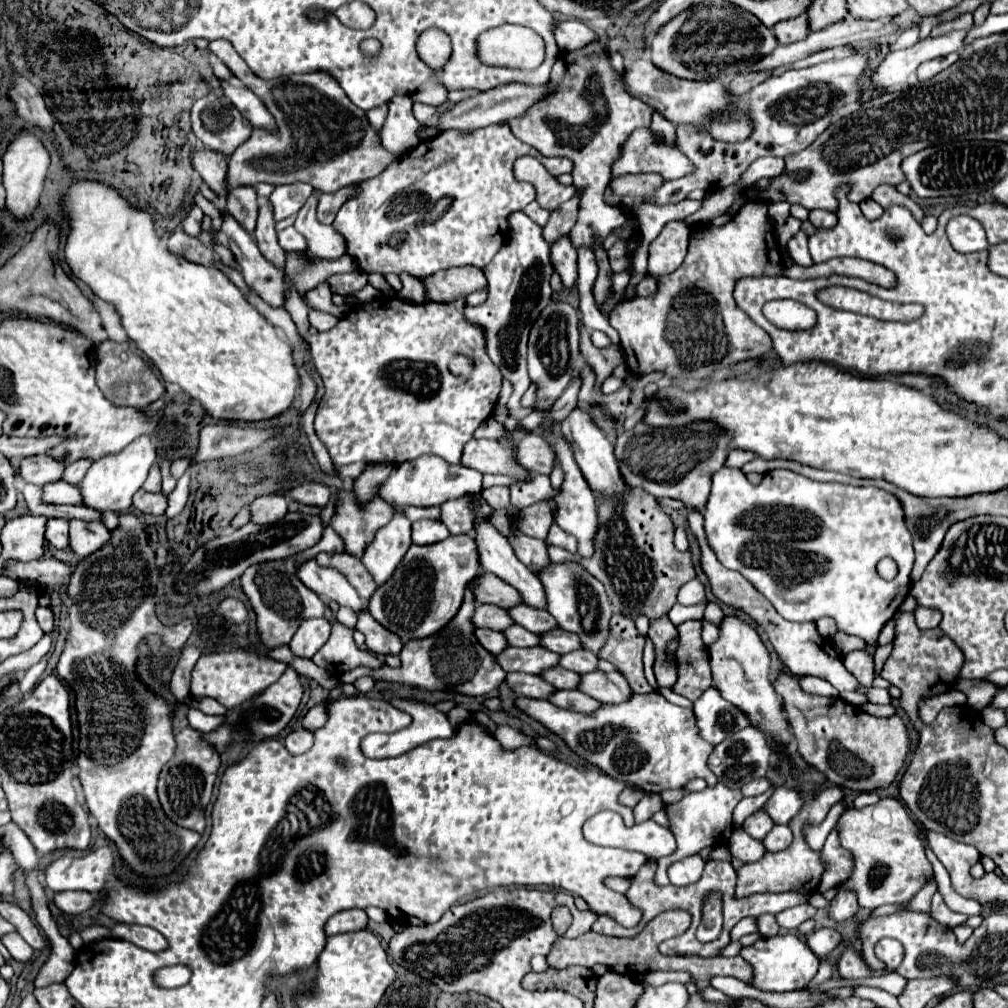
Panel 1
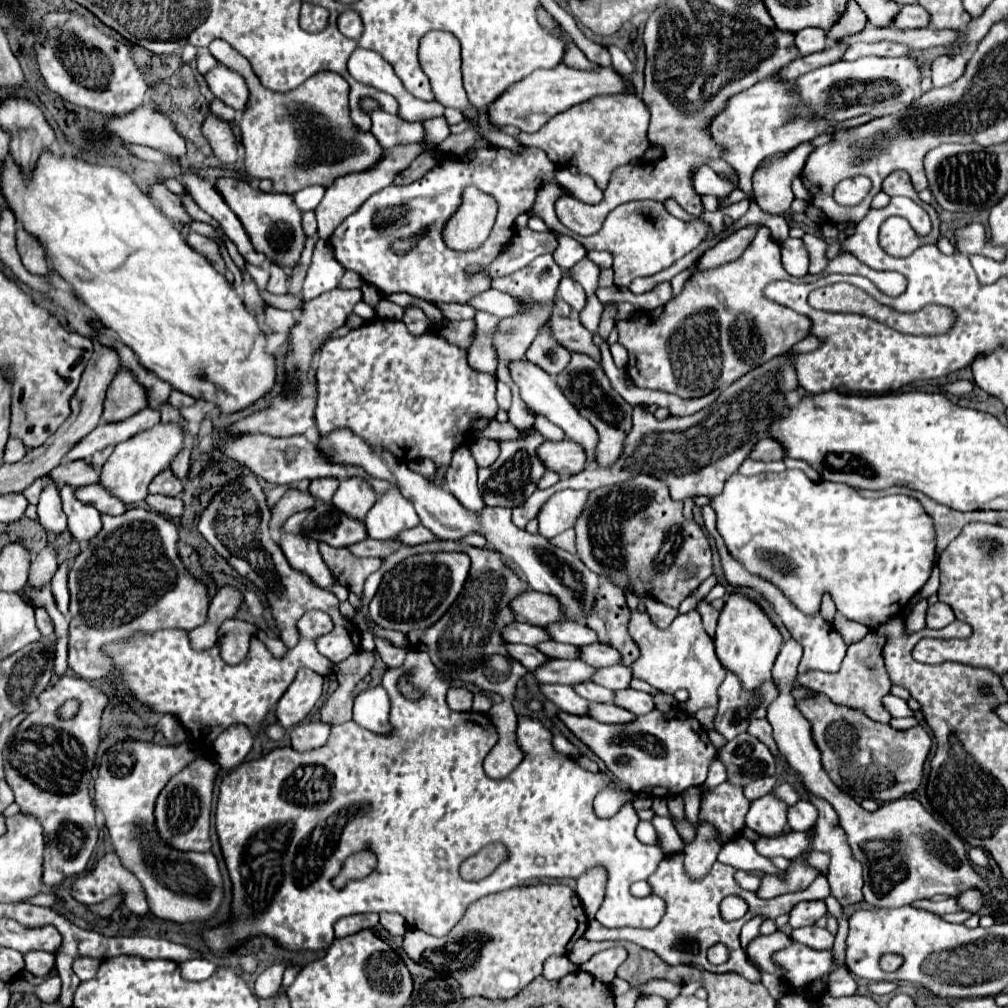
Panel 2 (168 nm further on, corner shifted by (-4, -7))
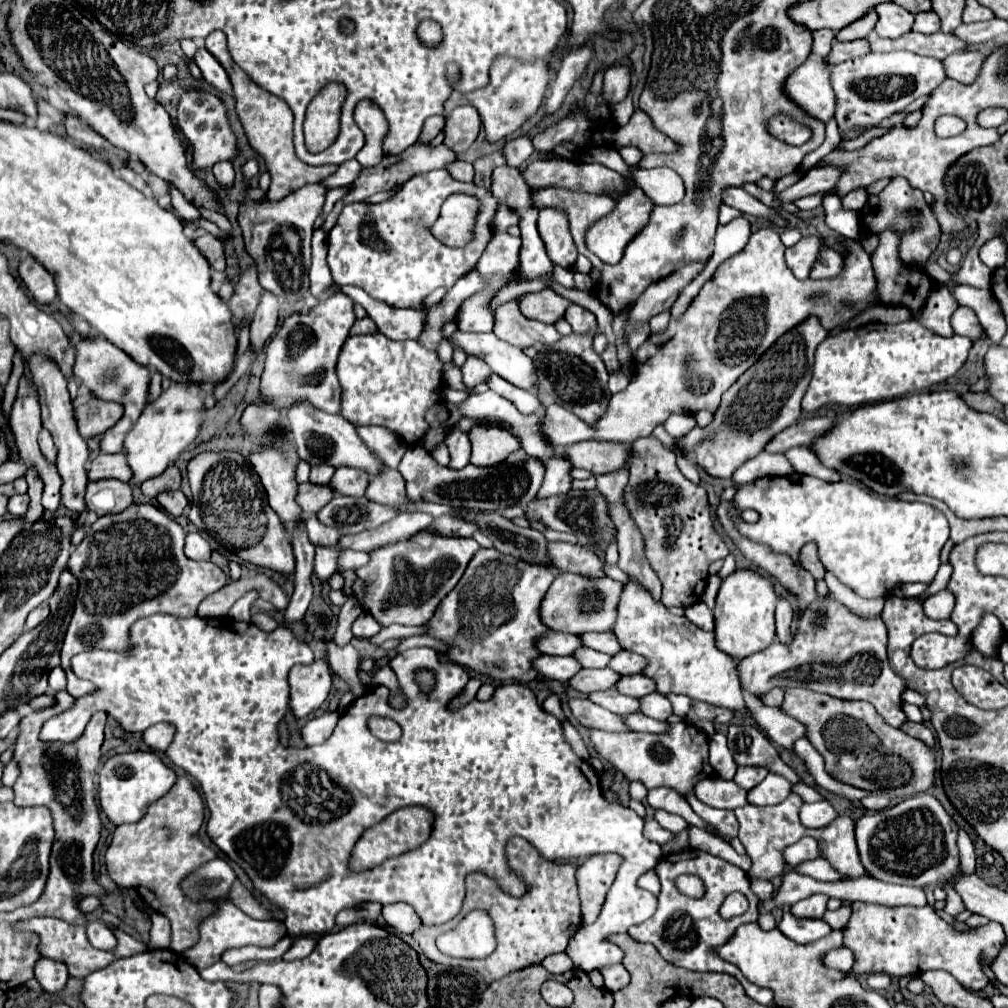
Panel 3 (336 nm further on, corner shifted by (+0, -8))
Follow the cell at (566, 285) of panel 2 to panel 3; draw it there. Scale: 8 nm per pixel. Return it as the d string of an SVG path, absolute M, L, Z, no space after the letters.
M573 304L571 310L567 310L567 318L565 318L575 334L597 334L597 318L583 306Z

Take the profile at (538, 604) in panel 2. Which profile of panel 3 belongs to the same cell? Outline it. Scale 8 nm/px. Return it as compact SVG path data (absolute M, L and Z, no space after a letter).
M563 572L551 588L547 590L547 596L541 606L541 618L547 628L555 632L569 632L569 634L585 634L585 632L609 632L613 630L613 624L617 620L617 602L623 592L623 584L601 576L601 578L589 578L581 574Z

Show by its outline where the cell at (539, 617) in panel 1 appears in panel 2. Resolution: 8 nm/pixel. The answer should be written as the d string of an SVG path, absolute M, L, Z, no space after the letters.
M577 621L549 623L545 625L545 631L553 641L559 641L559 643L571 643L571 645L595 643L595 633L587 625L581 625Z

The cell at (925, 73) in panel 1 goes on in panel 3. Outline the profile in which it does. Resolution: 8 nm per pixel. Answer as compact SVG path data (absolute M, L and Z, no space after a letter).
M963 52L963 54L951 54L951 58L945 58L943 64L947 66L949 78L961 84L973 84L985 58L987 54L981 52Z

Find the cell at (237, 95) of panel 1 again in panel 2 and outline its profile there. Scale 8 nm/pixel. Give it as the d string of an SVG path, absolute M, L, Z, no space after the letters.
M219 65L213 71L209 71L205 75L205 79L207 79L211 93L215 97L219 97L227 107L233 107L239 113L243 113L247 109L249 89L247 89L243 77L239 77L239 73L227 69L225 65Z

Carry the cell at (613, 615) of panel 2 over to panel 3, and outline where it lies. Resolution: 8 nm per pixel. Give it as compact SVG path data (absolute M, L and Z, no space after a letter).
M549 542L553 564L559 566L563 572L573 574L587 574L587 576L603 576L601 562L593 554L593 550L581 546L581 544L569 544L569 542Z

